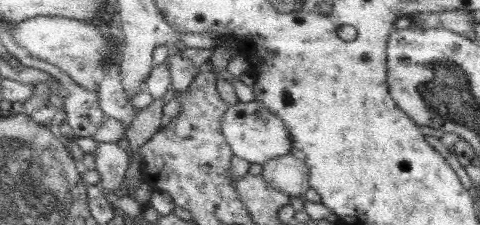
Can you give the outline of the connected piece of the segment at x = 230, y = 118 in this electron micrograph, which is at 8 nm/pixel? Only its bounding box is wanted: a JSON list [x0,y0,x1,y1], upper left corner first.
[221,100,291,165]

